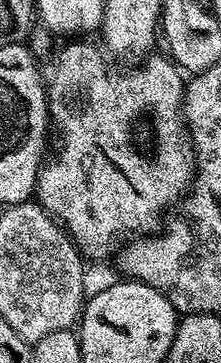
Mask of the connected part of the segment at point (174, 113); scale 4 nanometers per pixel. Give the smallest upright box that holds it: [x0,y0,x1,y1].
[36,40,196,259]

